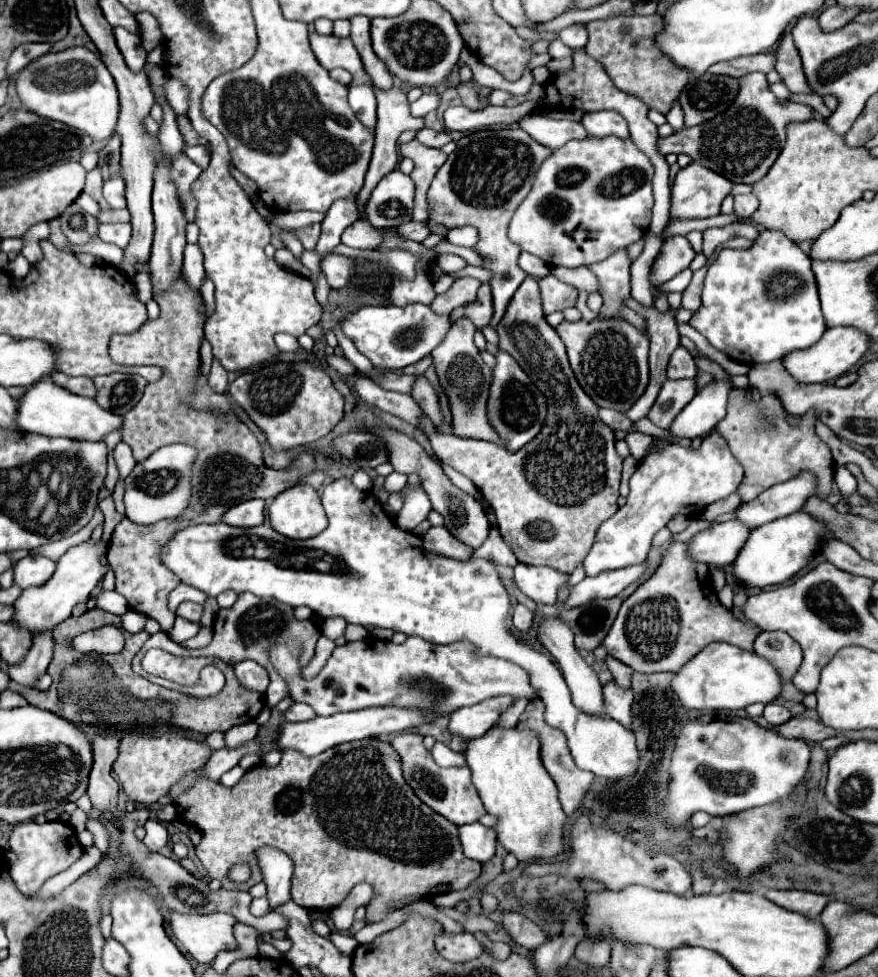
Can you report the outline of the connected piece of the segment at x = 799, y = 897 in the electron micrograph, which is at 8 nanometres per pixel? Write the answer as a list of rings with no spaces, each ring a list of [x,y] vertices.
[[[770,889],[766,893],[766,899],[774,901],[776,905],[790,909],[790,911],[800,911],[802,915],[810,915],[812,919],[818,919],[826,903],[830,901],[830,895],[820,895],[820,893],[810,893],[810,891],[778,891]]]

